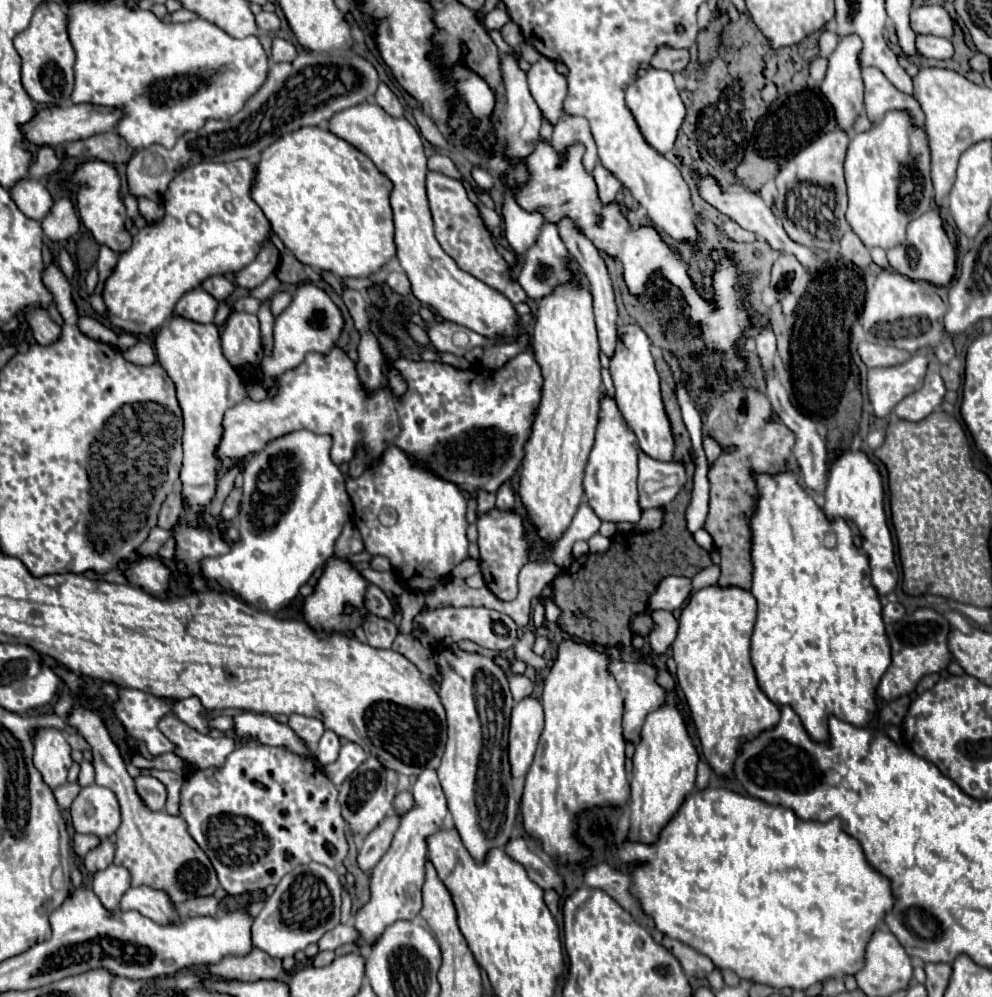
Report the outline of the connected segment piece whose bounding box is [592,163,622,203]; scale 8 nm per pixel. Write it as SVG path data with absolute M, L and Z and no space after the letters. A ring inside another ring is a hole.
M596 163L592 175L596 179L596 185L598 185L598 191L600 191L600 199L604 199L604 203L614 201L618 191L620 191L620 187L622 187L622 183L602 163Z

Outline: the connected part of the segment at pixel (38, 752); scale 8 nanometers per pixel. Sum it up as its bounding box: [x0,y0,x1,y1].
[34,729,72,791]

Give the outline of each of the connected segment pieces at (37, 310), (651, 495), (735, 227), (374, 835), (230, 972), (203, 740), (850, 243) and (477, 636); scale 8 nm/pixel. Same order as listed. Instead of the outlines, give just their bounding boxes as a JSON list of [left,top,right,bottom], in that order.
[[26,305,62,345],[638,453,686,511],[724,221,756,243],[358,811,400,871],[206,949,282,981],[158,711,234,771],[840,231,872,267],[416,607,518,651]]

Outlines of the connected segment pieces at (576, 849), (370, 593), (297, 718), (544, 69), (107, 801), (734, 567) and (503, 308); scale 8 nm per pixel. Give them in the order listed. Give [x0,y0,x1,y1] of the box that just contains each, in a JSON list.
[[522,639,630,863],[364,585,394,621],[288,715,324,749],[528,57,568,123],[72,785,120,839],[704,385,794,589],[328,103,520,341]]

